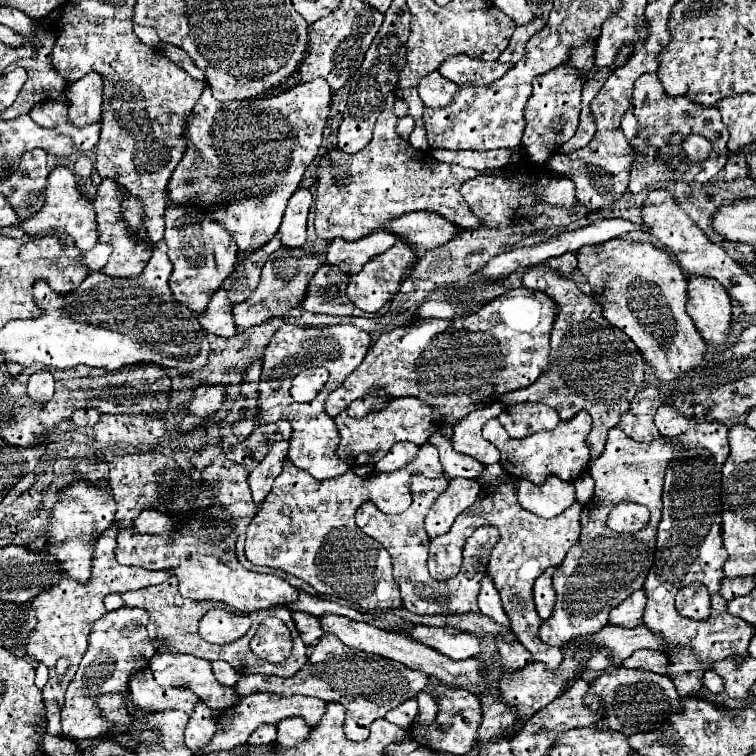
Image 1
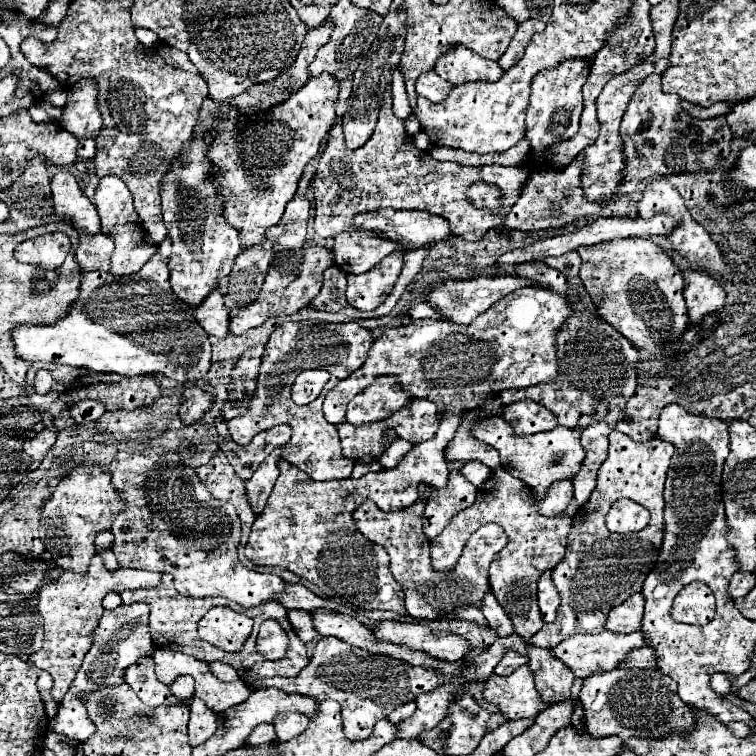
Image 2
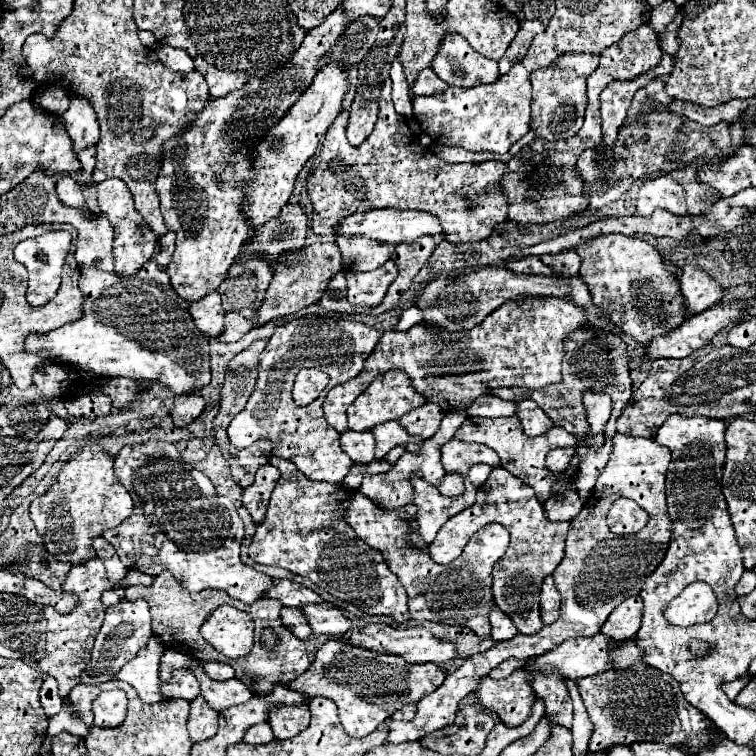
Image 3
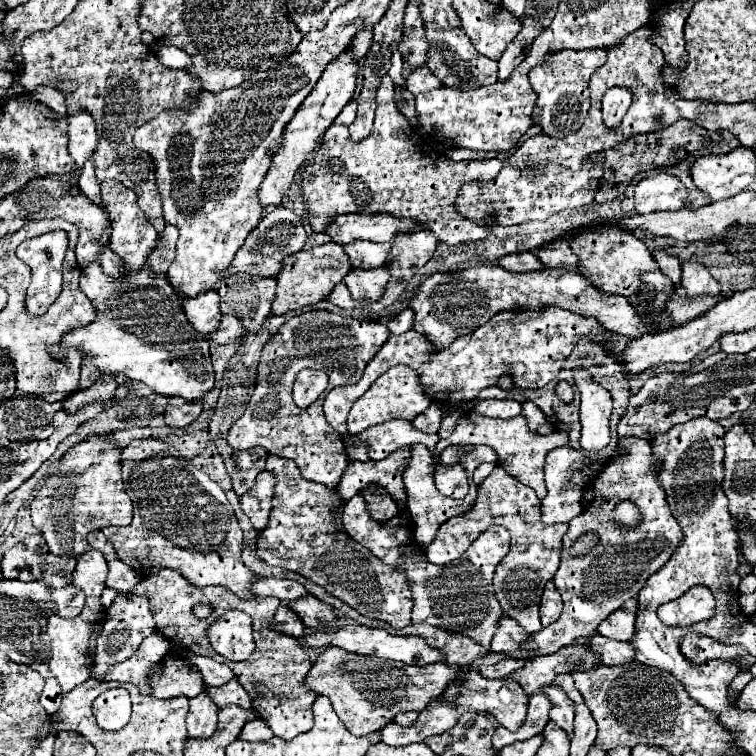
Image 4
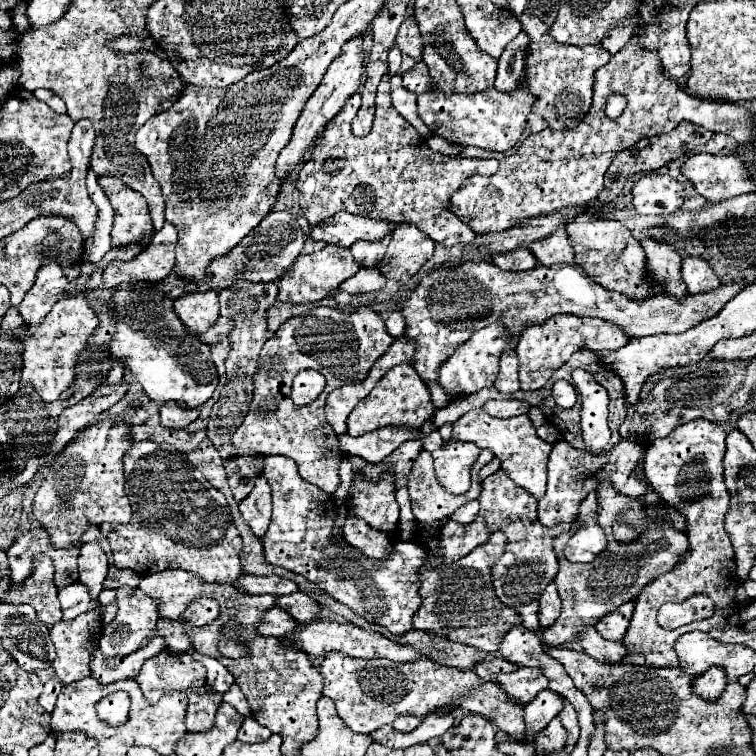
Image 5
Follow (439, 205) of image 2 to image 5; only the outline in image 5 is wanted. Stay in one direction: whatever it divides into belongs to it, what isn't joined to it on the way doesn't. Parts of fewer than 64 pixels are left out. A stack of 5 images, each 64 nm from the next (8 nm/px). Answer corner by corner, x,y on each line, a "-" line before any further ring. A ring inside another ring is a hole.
390,74
382,76
382,82
378,86
376,96
376,114
374,124
368,136
354,136
350,130
350,108
346,106
326,124
326,130
316,138
310,158
304,162
296,188
300,192
300,208
304,210
304,216
310,224
318,224
336,212
350,212
374,220
386,220
392,224
414,224
418,230
422,230
428,238
442,246
454,246
454,244
466,244
472,242
478,234
466,226
460,218
456,218
448,210
448,200
454,194
454,190
460,188
460,184
470,176
492,176
498,170
498,160
478,160
478,158
450,158
438,152
432,152
426,144
426,140
418,134
418,130
408,124
392,106
390,102

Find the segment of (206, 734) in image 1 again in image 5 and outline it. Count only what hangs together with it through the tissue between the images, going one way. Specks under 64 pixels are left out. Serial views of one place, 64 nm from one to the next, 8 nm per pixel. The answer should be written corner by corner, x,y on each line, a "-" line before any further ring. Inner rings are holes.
186,692
186,728
188,732
206,732
214,726
214,714
222,704
220,692

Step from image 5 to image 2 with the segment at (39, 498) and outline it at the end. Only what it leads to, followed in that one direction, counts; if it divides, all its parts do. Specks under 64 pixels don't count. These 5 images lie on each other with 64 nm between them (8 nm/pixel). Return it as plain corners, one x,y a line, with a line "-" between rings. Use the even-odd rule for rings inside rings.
80,464
62,476
52,496
44,502
40,516
40,538
58,566
84,574
90,558
96,554
96,534
110,530
116,514
122,510
126,510
126,502
122,502
118,490
114,490
110,470

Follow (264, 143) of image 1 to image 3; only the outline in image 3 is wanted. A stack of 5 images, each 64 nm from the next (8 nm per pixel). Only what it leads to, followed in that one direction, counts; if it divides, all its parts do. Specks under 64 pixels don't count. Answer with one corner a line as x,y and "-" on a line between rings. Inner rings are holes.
338,62
326,64
324,68
320,68
318,76
314,78
312,86
304,92
304,96
300,96
300,100
288,110
288,114
276,126
272,126
268,134
258,142
258,146
252,152
256,180
250,184
252,190
244,206
244,212
252,222
252,230
258,230
258,226
280,214
280,208
288,202
294,190
294,180
300,168
306,164
310,156
314,156
320,138
326,134
326,130
332,126
338,112
342,110
342,100
348,88
350,80
346,66

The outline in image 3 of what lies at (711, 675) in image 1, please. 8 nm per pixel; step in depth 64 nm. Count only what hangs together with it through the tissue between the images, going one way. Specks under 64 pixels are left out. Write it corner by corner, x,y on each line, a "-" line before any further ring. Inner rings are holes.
744,674
744,676
740,676
740,678
734,680
734,682
726,682
726,684
722,684
722,688
724,688
726,696
728,696
730,700
734,700
734,698
738,696
738,692
742,690
742,686
746,686
746,682
750,682
750,674

